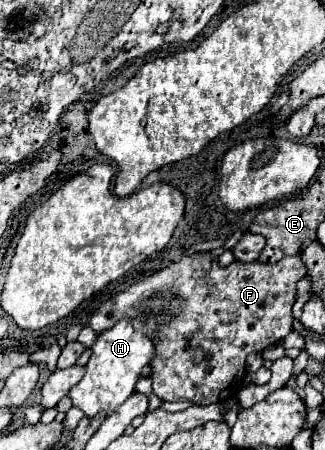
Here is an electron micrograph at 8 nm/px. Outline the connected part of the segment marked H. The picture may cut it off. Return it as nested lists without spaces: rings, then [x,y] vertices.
[[[119,320],[113,328],[99,332],[95,344],[91,346],[91,358],[85,366],[87,372],[83,380],[69,390],[73,406],[81,408],[85,416],[95,416],[101,410],[113,414],[117,406],[123,404],[135,392],[137,378],[143,366],[149,364],[151,356],[153,356],[153,342],[143,332],[135,332],[131,320]]]

